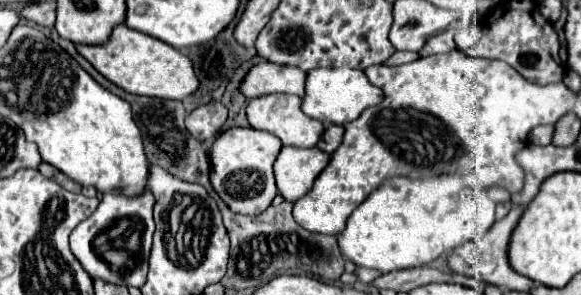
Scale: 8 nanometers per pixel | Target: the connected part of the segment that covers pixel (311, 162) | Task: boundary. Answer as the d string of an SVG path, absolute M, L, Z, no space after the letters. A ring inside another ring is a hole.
M283 146L275 162L279 194L287 202L297 202L311 190L315 178L329 164L329 158L331 156L319 148Z

